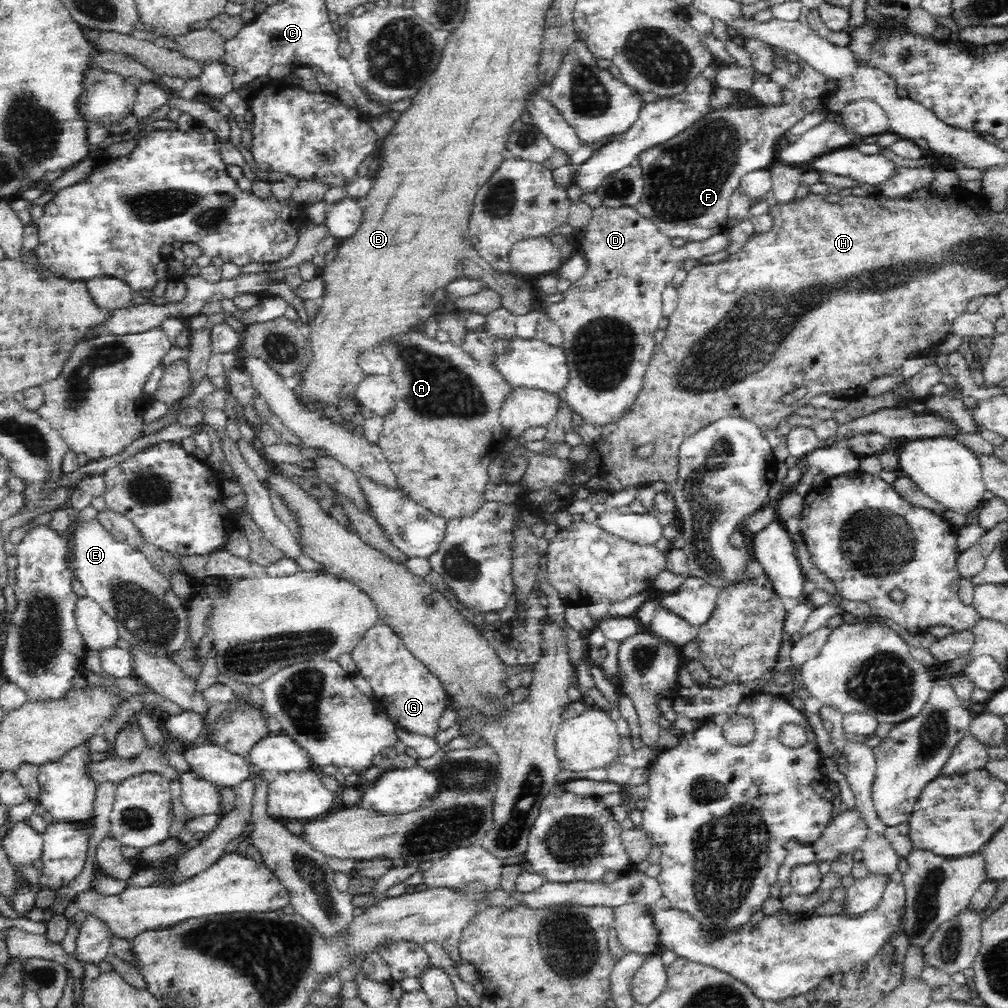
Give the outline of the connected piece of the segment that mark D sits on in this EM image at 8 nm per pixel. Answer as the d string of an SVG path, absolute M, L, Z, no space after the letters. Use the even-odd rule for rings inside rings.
M600 205L593 208L590 222L579 232L576 242L578 252L584 255L588 268L580 280L570 284L560 302L546 305L545 313L563 331L563 343L567 364L567 383L563 398L573 411L582 415L584 422L596 427L617 419L630 404L634 404L647 362L652 358L655 331L663 318L664 288L672 282L682 265L711 254L724 251L732 244L730 229L703 241L687 242L682 248L675 247L671 238L650 218L644 218L634 206L610 208Z

